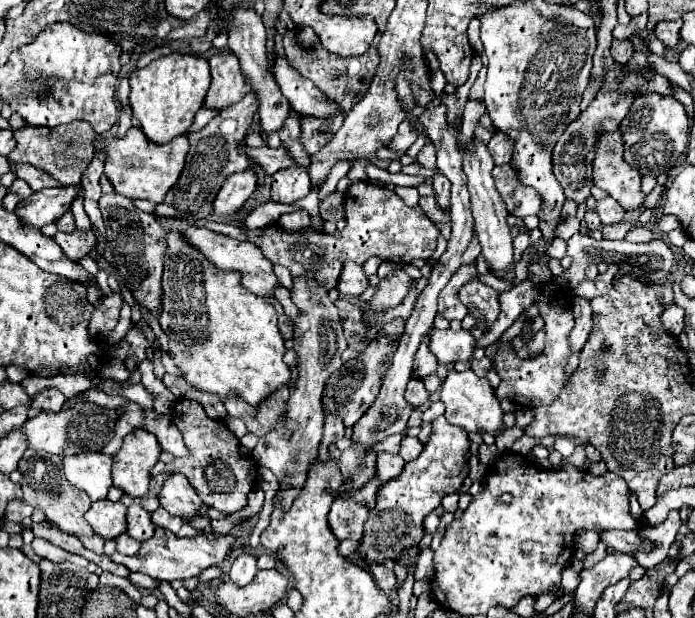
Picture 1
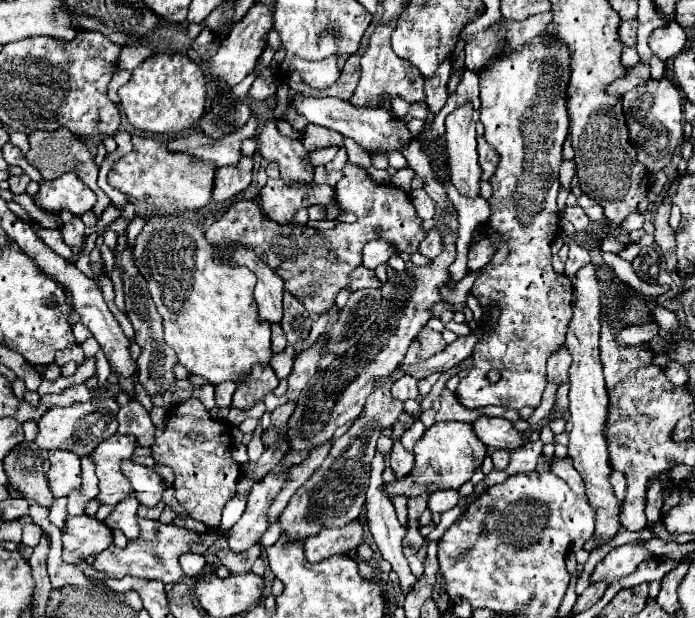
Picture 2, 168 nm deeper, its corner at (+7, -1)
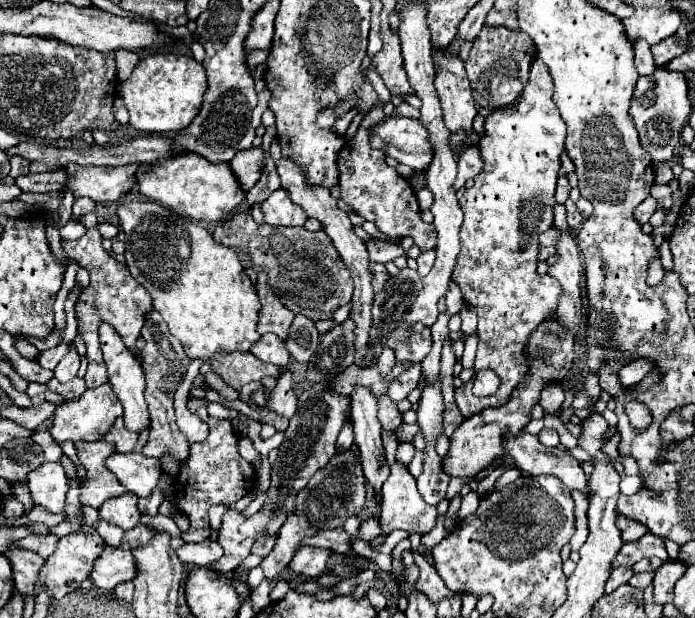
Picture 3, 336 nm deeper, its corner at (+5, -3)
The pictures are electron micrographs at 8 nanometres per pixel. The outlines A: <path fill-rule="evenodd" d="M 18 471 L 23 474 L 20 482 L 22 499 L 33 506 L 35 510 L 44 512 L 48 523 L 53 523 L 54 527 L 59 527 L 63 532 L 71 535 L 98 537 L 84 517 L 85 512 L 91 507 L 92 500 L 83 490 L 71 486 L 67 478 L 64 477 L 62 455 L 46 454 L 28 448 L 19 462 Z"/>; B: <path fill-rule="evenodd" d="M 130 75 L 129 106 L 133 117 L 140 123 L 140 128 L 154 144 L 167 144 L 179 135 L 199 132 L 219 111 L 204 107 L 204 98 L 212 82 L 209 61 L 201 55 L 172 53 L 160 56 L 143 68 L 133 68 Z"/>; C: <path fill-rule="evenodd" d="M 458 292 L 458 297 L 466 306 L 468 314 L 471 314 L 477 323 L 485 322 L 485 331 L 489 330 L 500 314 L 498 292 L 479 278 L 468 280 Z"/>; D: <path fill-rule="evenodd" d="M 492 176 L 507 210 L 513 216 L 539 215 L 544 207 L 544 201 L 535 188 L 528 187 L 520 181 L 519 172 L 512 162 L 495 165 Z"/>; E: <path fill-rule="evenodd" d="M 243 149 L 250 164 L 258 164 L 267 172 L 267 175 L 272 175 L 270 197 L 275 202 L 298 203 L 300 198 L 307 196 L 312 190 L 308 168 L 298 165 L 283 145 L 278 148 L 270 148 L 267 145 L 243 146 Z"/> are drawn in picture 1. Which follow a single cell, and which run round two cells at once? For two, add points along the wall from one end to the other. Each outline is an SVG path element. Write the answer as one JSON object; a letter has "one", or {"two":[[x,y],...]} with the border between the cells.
{"A":"one","B":{"two":[[203,107],[194,115],[190,126],[186,130],[186,134]]},"C":"one","D":"one","E":{"two":[[298,165],[282,167],[271,174]]}}

